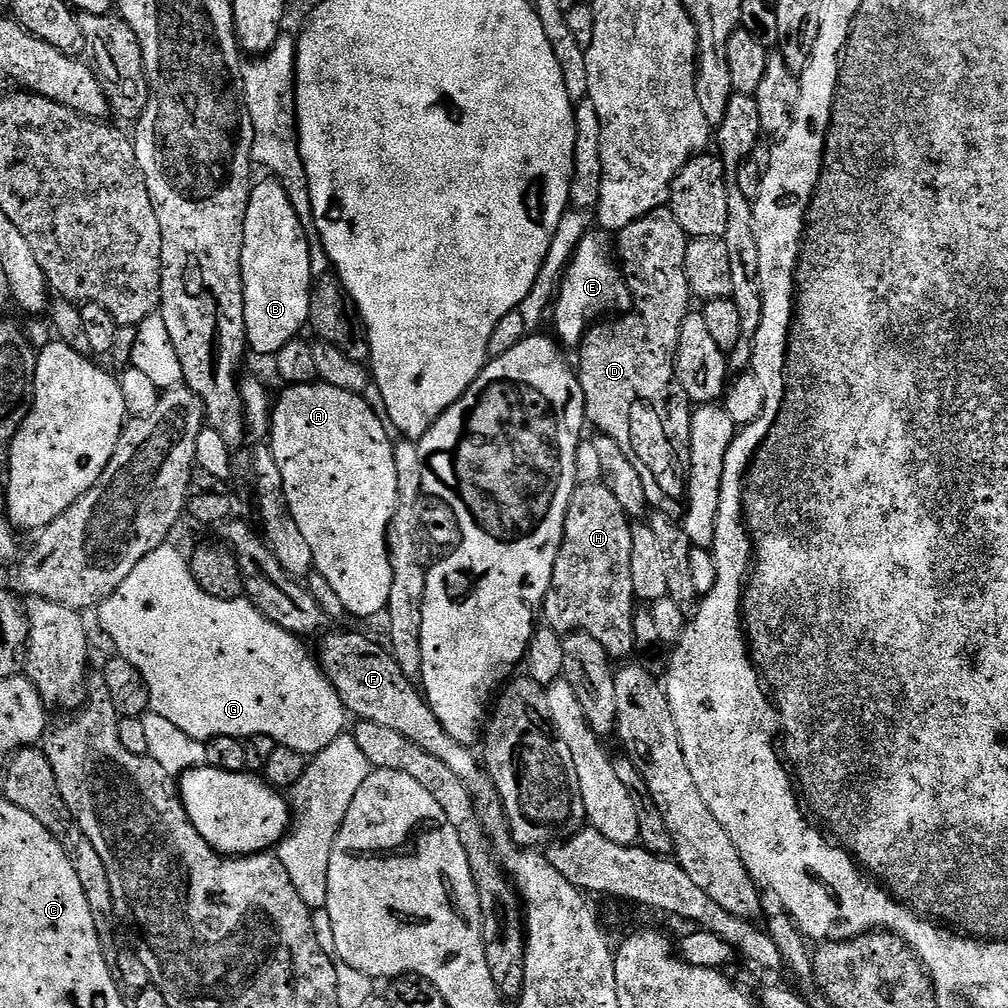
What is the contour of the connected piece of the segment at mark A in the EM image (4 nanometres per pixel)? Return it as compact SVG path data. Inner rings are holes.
M323 382L311 384L293 384L283 389L285 392L280 397L275 397L272 410L272 426L270 429L270 447L274 460L282 474L282 486L285 488L286 502L289 503L290 514L294 522L298 522L299 539L304 539L308 552L312 555L314 568L319 571L326 581L330 582L331 589L338 594L339 601L345 608L347 615L376 616L385 611L390 598L390 582L392 581L392 563L388 557L388 525L392 523L392 515L399 504L398 498L398 473L394 471L394 440L388 437L390 428L382 419L381 413L371 408L359 392L338 390L338 386L330 386Z

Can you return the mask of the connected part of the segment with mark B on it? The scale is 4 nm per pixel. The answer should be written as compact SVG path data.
M274 178L253 183L242 234L244 334L246 344L260 356L275 357L286 342L297 339L309 323L312 301L312 248L286 190Z

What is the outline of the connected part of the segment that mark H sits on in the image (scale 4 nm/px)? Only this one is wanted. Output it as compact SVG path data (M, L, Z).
M603 482L577 483L568 503L564 537L542 605L542 620L547 627L561 634L590 634L616 662L631 657L636 647L634 618L638 601L630 578L631 533L630 518Z

